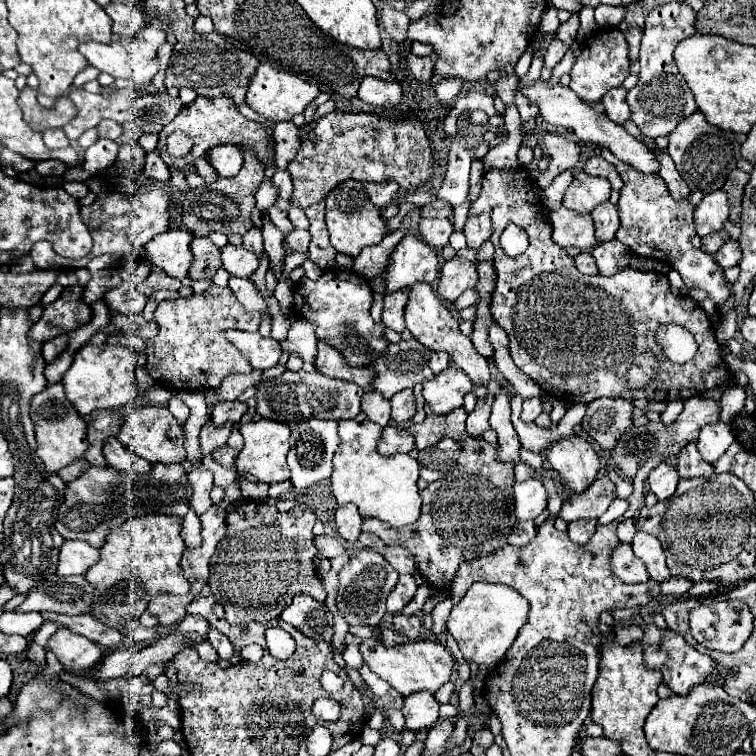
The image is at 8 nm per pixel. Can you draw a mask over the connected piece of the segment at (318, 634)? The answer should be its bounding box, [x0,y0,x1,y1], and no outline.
[280,596,332,642]

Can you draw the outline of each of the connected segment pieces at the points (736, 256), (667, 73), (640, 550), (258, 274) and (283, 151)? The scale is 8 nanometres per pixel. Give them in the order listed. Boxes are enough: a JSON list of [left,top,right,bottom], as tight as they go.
[[714,240,742,268],[628,2,696,138],[632,530,670,582],[250,254,268,292],[274,122,300,170]]

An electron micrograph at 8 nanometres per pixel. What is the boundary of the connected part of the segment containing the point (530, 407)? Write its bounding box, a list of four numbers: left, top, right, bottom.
[522,398,542,424]

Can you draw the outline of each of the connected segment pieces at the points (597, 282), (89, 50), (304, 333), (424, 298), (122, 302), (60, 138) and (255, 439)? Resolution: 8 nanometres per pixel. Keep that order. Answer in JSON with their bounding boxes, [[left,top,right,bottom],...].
[[470,166,730,450],[78,24,166,84],[280,316,316,362],[406,282,490,386],[104,284,148,314],[42,130,70,148],[236,418,290,482]]

